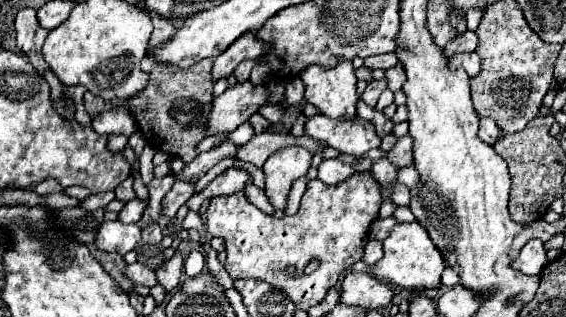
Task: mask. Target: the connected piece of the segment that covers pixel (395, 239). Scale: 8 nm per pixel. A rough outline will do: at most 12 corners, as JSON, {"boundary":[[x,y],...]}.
{"boundary":[[397,223],[373,265],[401,289],[441,285],[447,267],[419,223]]}

